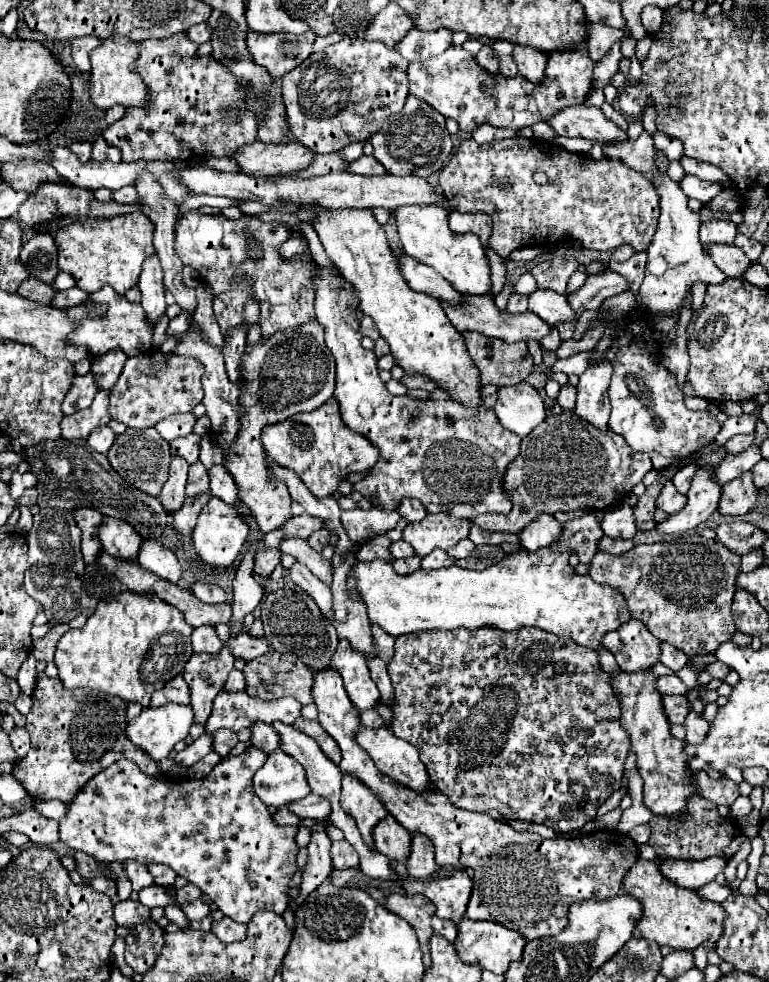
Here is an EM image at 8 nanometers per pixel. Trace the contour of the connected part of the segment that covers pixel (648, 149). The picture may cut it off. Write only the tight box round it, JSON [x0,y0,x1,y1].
[604,131,654,177]

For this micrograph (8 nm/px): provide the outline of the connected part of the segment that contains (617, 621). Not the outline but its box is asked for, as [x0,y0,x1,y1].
[348,513,630,649]

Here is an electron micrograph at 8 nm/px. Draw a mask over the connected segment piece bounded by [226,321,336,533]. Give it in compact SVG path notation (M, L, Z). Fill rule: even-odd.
M316 321L306 323L306 327L290 329L282 335L274 335L266 341L260 341L258 345L248 345L246 367L242 367L242 371L244 379L248 381L248 385L240 389L240 403L244 411L240 417L242 427L238 439L232 443L226 467L240 489L240 501L246 503L254 513L258 527L264 533L270 533L278 531L292 519L292 497L284 483L272 485L268 481L267 454L261 442L262 427L302 411L314 411L322 407L334 395L334 357L324 343L322 325Z

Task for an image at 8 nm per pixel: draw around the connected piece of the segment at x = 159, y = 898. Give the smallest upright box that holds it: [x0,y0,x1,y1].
[138,885,168,907]

